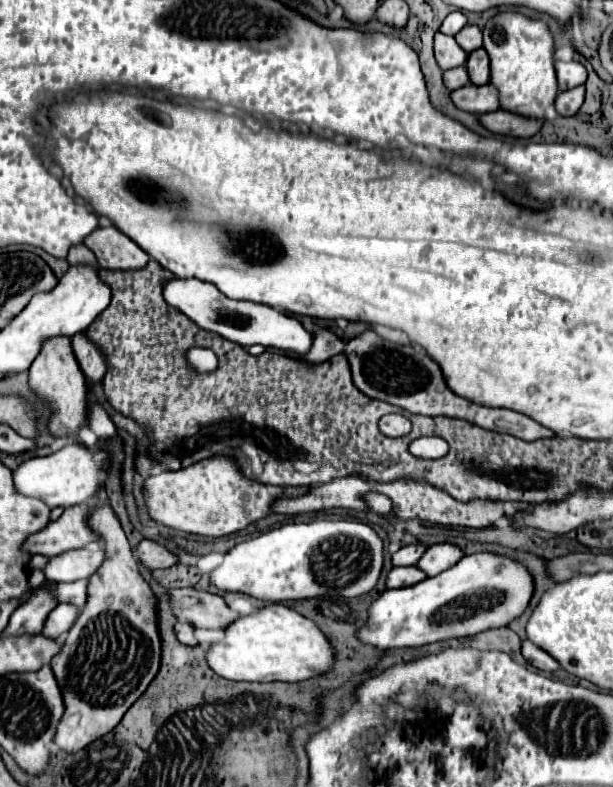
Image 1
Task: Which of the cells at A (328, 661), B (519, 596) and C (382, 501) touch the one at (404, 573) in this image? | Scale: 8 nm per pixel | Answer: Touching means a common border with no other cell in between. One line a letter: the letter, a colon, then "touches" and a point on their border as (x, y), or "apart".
A: apart
B: touches (407, 585)
C: apart

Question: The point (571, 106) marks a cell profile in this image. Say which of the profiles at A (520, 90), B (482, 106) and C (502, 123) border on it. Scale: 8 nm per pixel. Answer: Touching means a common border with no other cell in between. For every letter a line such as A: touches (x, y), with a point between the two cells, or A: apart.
A: touches (554, 100)
B: apart
C: apart

